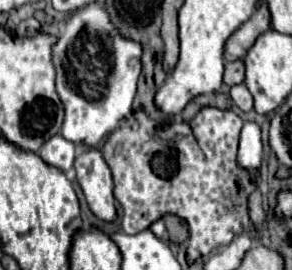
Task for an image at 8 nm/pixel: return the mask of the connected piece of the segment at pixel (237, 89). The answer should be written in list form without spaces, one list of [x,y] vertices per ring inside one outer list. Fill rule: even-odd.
[[[243,83],[231,87],[231,99],[235,101],[235,105],[241,111],[251,111],[253,109],[253,95],[249,93],[249,89]]]

